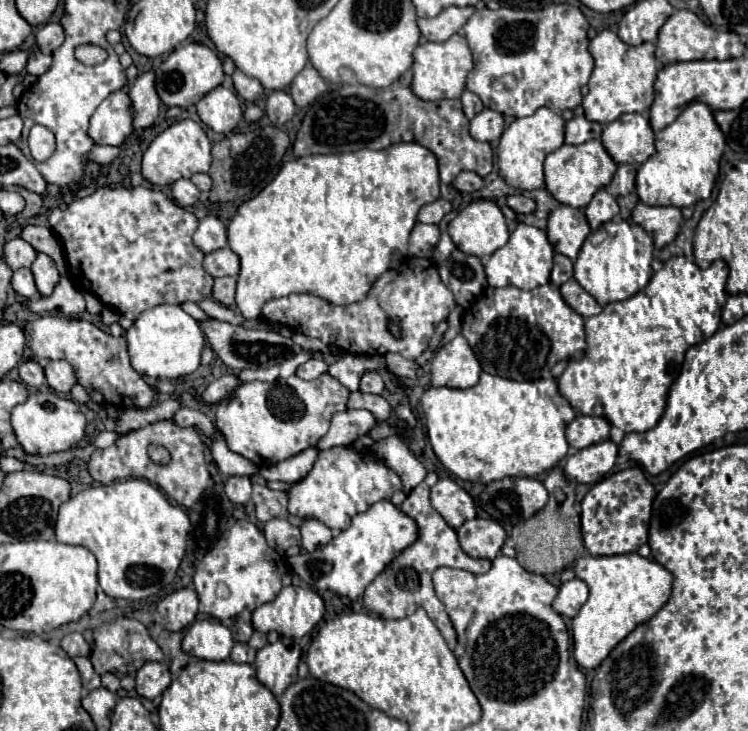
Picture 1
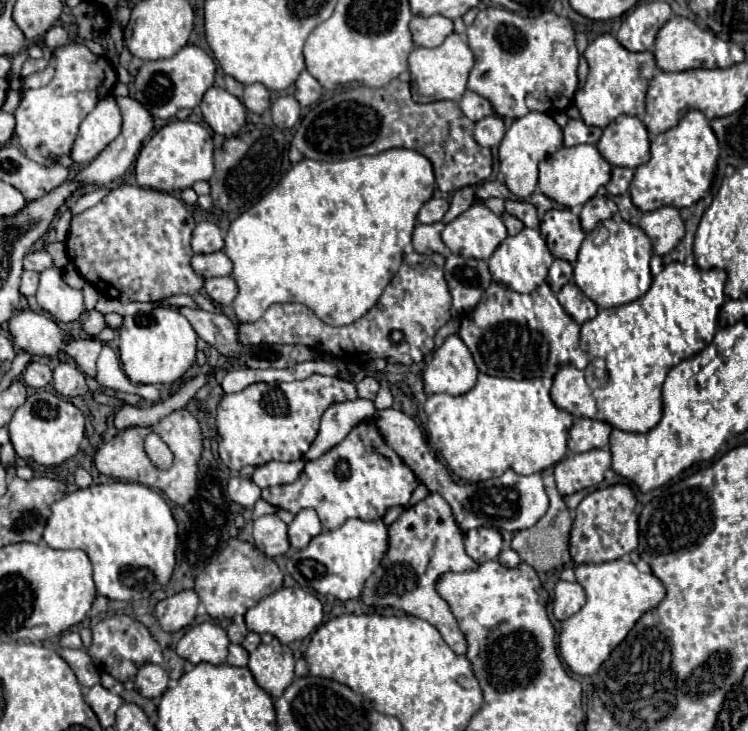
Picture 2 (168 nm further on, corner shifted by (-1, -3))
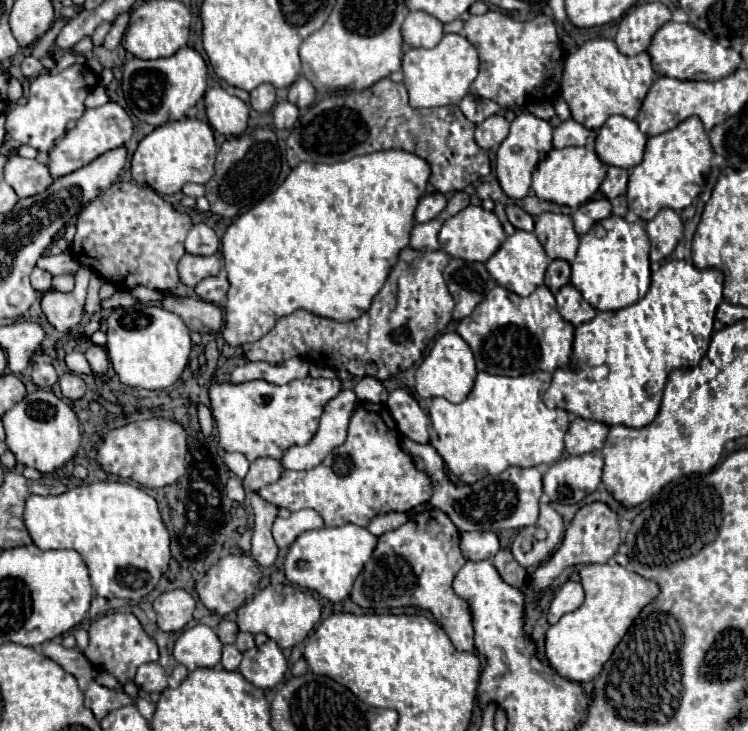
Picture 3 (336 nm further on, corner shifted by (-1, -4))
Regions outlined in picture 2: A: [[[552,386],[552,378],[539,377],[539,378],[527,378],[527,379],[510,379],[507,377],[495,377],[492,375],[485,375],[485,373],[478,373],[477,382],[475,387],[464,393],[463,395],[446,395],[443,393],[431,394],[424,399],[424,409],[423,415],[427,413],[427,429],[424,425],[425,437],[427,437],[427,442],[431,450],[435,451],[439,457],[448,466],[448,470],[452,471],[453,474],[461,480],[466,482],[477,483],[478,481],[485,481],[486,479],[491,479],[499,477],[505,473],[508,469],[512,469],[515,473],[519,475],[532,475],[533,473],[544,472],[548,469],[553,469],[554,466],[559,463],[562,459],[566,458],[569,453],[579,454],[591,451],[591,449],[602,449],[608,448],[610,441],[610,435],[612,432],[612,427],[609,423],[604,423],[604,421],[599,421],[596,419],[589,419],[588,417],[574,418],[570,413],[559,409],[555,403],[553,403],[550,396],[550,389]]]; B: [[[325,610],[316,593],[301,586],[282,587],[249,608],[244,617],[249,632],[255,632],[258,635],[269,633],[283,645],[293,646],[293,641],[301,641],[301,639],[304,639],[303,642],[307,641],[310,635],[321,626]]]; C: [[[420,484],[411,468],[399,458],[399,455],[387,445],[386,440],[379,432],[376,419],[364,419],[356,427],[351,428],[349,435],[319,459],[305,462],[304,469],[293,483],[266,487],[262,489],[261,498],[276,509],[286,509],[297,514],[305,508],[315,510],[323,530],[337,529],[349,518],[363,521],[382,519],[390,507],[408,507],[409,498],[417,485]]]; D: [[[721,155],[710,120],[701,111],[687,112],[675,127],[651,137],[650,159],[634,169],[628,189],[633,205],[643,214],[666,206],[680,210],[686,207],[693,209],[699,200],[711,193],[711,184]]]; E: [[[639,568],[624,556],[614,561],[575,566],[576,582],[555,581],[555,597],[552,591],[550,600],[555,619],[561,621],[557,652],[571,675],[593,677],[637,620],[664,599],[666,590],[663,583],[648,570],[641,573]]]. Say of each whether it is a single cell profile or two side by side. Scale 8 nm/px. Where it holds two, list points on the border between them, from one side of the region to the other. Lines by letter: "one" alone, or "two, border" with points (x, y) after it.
A: two, border (574, 418), (567, 433), (566, 446), (569, 452)
B: one
C: one
D: one
E: two, border (575, 582), (583, 589), (585, 601), (581, 608), (561, 622)

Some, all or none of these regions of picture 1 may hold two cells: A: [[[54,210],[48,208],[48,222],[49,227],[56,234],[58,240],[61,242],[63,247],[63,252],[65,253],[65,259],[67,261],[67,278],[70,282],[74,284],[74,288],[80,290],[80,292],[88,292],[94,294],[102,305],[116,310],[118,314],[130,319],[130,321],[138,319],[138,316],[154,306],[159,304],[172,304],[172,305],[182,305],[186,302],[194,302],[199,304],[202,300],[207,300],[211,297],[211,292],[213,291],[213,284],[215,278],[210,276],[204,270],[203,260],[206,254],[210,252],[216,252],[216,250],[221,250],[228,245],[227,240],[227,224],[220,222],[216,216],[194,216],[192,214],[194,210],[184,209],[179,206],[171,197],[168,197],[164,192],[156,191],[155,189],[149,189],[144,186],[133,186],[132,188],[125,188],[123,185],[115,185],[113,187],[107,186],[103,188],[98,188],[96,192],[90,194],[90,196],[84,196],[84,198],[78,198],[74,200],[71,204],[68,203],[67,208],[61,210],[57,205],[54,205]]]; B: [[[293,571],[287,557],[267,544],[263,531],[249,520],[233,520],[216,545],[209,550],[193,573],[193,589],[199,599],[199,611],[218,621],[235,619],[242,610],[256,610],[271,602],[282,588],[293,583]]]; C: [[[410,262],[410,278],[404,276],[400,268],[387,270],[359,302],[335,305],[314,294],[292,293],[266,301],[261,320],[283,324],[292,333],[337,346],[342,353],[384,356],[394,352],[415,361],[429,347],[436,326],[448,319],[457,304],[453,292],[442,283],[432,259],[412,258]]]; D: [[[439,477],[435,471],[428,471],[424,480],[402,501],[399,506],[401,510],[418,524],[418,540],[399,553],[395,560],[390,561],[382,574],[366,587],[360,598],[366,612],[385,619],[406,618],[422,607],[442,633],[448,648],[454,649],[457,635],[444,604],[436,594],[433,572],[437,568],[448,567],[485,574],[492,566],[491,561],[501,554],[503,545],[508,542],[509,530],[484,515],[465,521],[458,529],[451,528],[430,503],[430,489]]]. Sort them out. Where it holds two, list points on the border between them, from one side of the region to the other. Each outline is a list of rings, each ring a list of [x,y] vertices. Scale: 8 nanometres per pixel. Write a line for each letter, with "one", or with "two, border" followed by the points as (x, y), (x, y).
A: two, border (200, 216), (197, 227), (193, 231), (192, 242), (205, 254)
B: one
C: one
D: two, border (456, 529), (455, 532), (459, 546), (465, 553), (472, 557), (485, 558), (490, 561)

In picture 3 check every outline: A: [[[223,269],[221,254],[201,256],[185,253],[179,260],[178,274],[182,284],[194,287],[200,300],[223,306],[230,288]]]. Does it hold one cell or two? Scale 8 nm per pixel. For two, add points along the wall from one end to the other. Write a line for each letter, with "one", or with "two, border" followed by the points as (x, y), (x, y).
A: two, border (222, 272), (205, 277), (194, 287)

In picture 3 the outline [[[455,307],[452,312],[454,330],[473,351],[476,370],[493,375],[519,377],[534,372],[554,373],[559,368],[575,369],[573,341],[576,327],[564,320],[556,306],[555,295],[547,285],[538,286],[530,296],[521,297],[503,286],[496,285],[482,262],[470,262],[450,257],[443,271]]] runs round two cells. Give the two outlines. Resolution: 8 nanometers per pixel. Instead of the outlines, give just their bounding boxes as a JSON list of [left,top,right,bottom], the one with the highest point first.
[[443,257,496,323],[454,285,576,377]]

